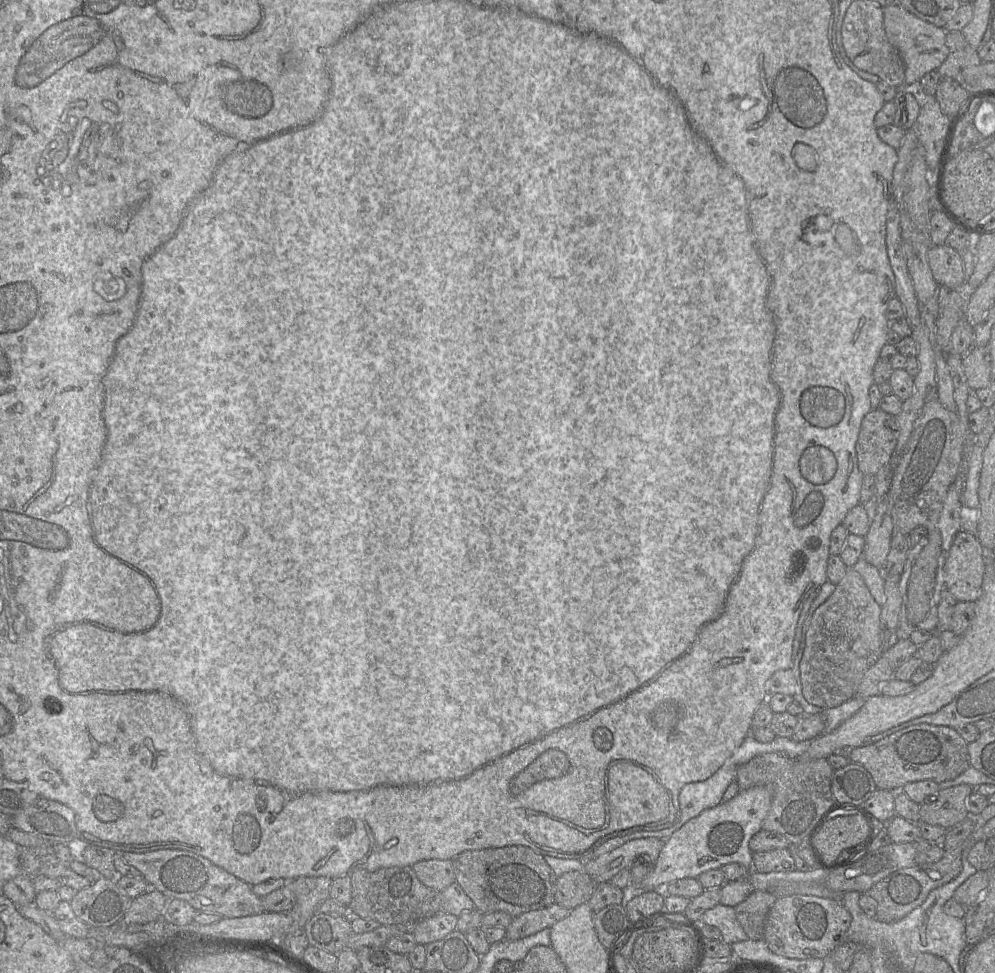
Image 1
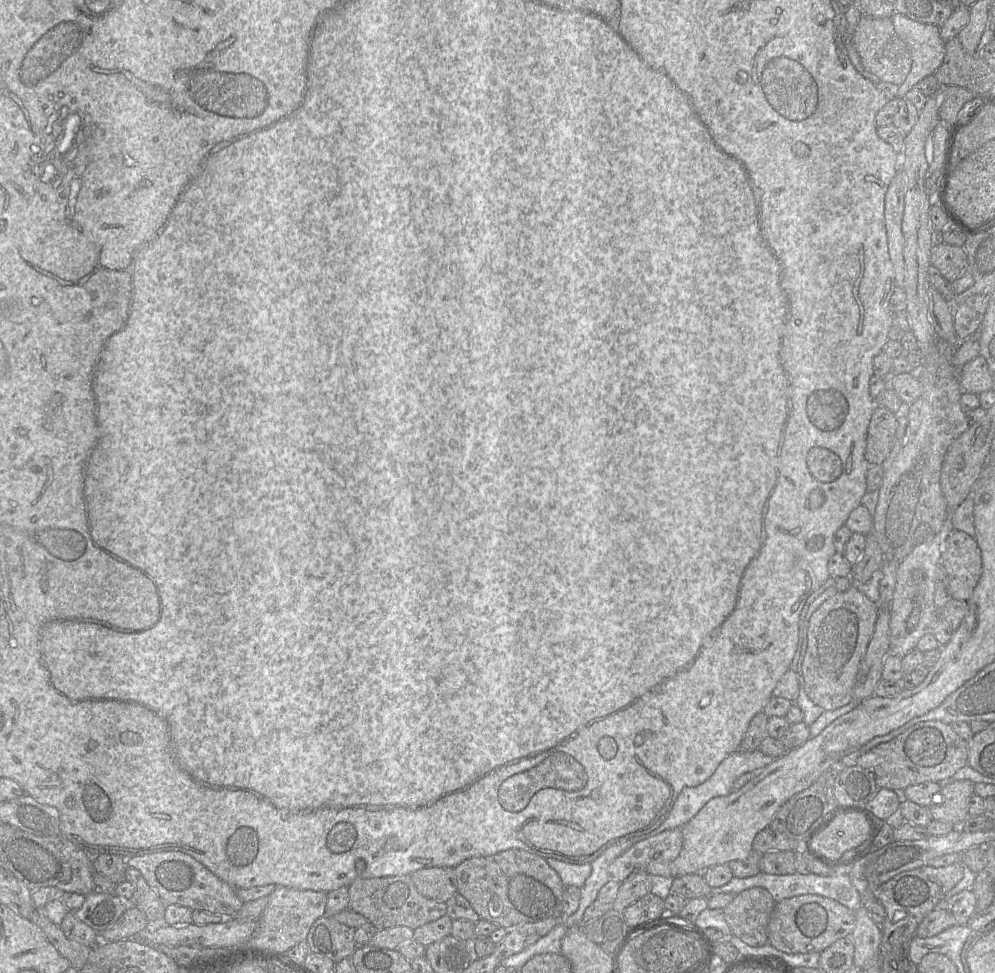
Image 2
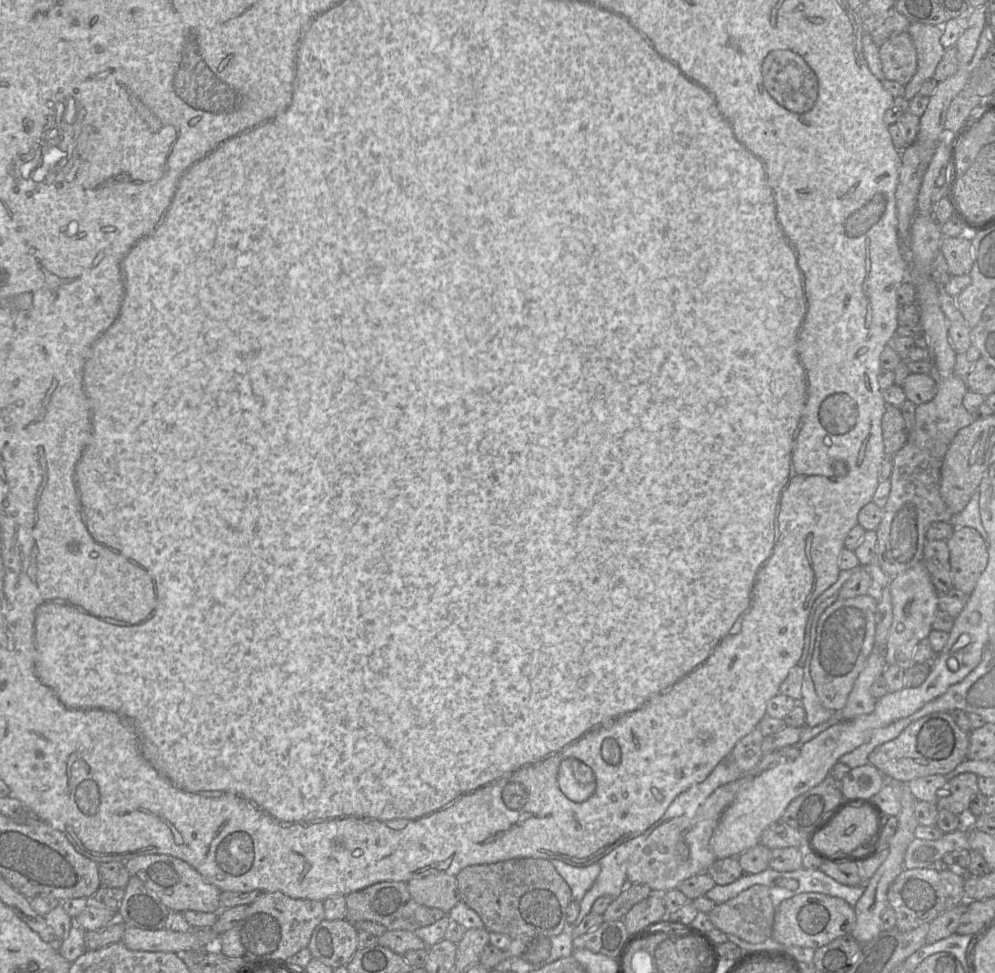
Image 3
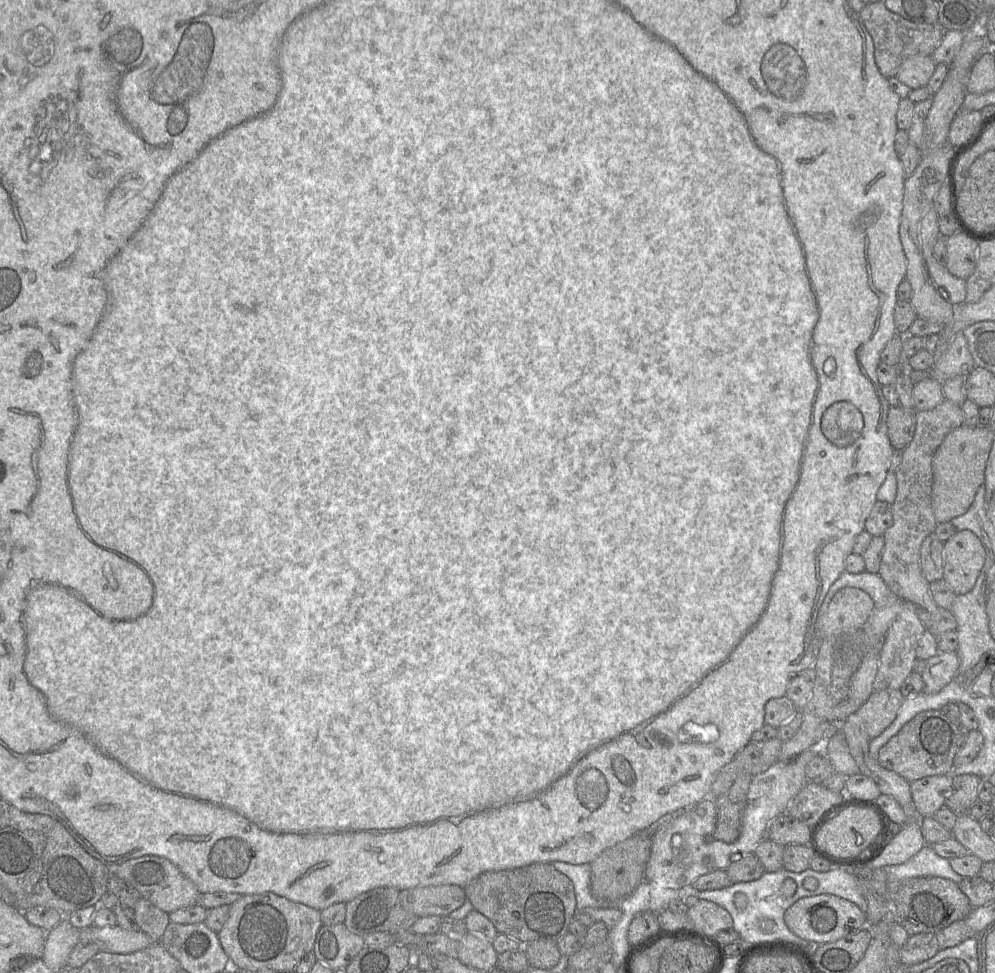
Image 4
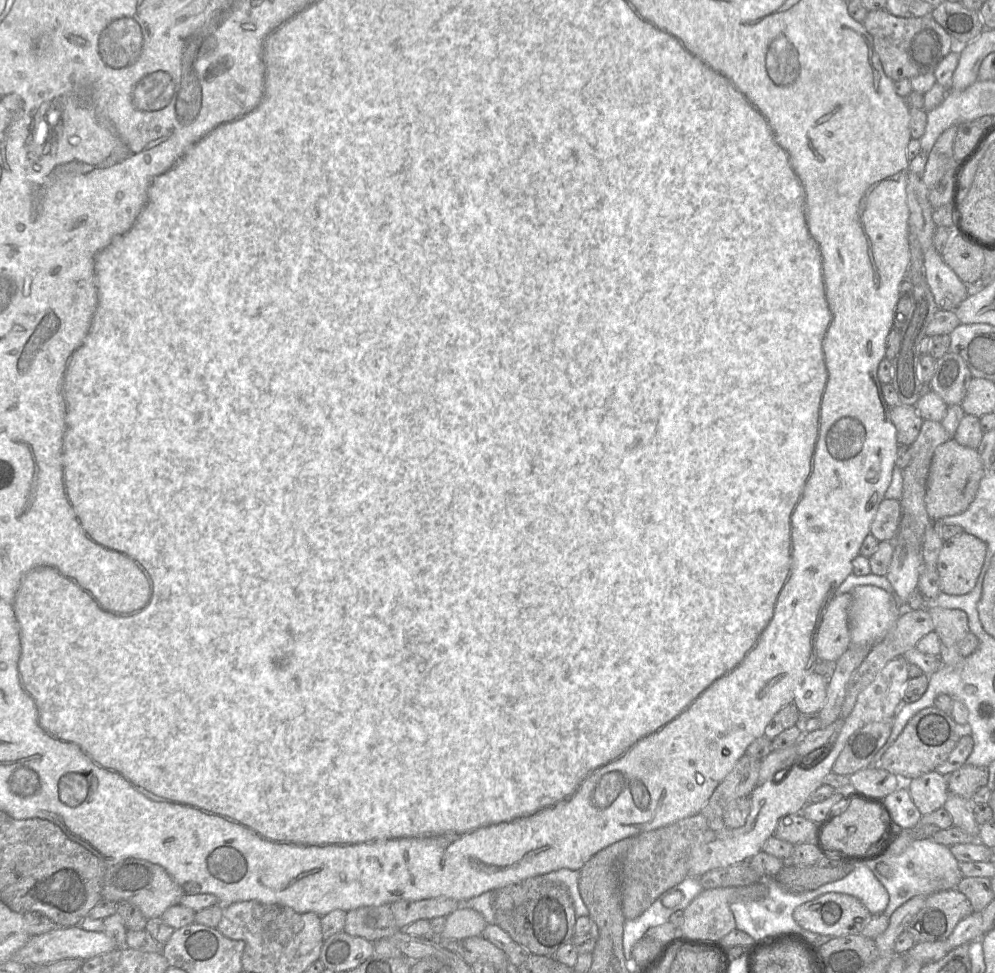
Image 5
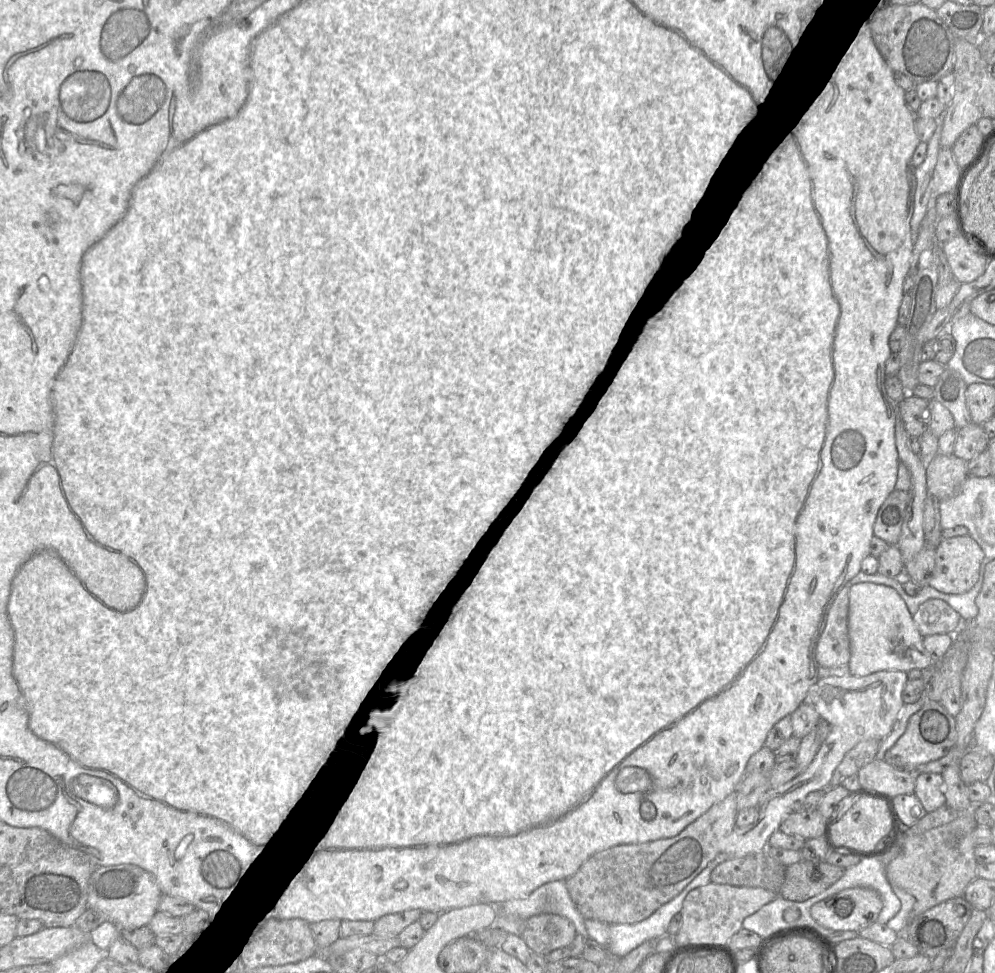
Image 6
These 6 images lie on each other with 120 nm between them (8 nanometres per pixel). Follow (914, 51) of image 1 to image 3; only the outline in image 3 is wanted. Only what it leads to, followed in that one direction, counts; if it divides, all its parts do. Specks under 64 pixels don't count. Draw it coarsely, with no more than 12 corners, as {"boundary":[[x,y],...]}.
{"boundary":[[911,22],[917,71],[905,85],[911,100],[933,78],[945,48],[942,27]]}

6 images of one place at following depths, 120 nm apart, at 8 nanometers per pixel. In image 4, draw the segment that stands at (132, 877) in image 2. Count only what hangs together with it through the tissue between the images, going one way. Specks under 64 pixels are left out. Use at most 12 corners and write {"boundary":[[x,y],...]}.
{"boundary":[[140,897],[132,908],[139,929],[159,943],[169,914]]}

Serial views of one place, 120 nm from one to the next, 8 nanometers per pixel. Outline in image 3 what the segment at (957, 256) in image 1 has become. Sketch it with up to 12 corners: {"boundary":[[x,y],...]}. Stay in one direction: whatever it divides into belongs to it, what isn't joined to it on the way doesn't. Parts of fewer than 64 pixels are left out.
{"boundary":[[943,238],[940,252],[951,276],[969,275],[971,239]]}

